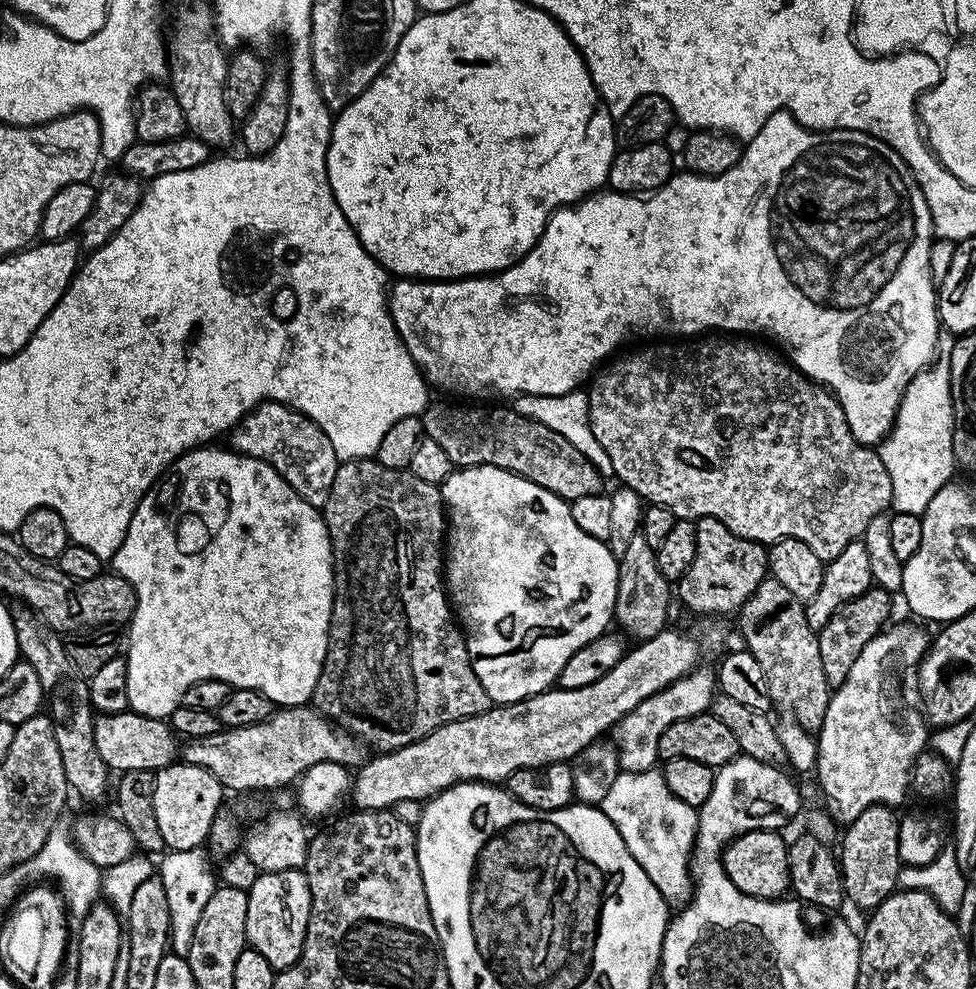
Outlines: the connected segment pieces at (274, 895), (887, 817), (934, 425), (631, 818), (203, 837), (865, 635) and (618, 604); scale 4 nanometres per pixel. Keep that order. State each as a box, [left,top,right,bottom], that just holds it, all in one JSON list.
[[246,868,312,970],[838,804,902,908],[878,335,956,516],[602,768,698,910],[154,762,226,851],[818,586,894,690],[612,531,670,641]]

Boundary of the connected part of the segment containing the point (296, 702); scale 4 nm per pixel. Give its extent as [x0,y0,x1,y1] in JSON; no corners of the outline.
[110,446,334,720]

